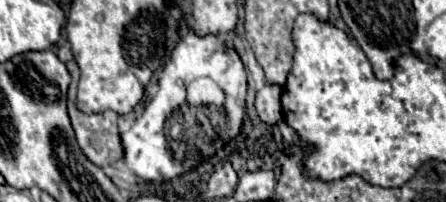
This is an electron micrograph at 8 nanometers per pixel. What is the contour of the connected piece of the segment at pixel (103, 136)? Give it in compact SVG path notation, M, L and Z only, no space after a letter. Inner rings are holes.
M74 60L66 62L66 68L72 76L72 82L70 82L70 88L68 88L68 116L70 116L70 122L72 122L72 128L76 132L76 140L78 140L78 146L80 150L84 152L84 156L94 162L96 166L104 168L104 166L110 166L114 164L116 160L122 158L122 140L120 140L120 134L118 134L118 114L108 110L108 112L102 112L102 114L84 114L78 110L76 106L76 84L78 84L78 78L80 78L80 70L78 70L78 64Z

